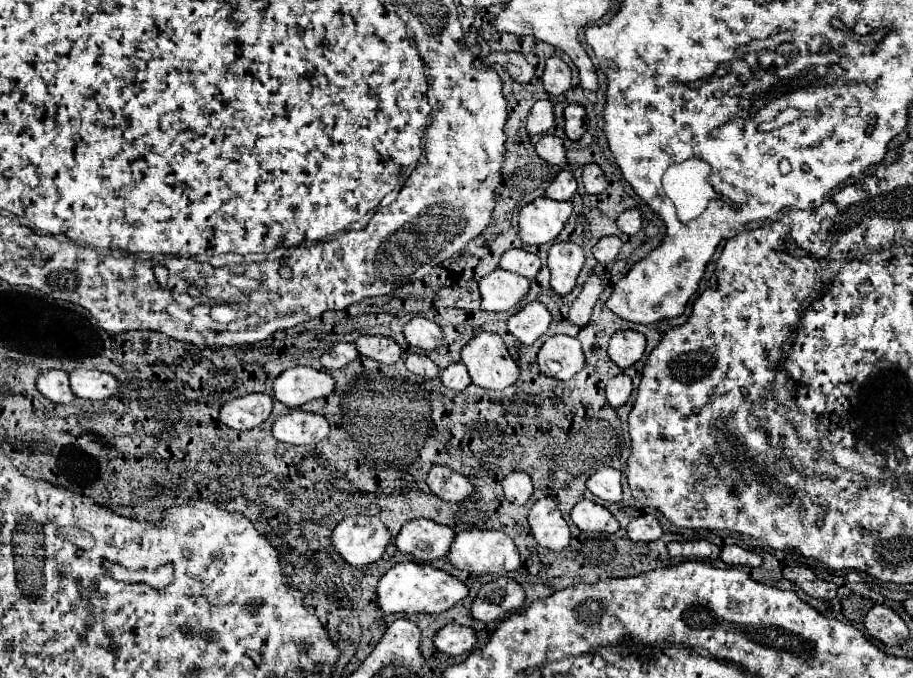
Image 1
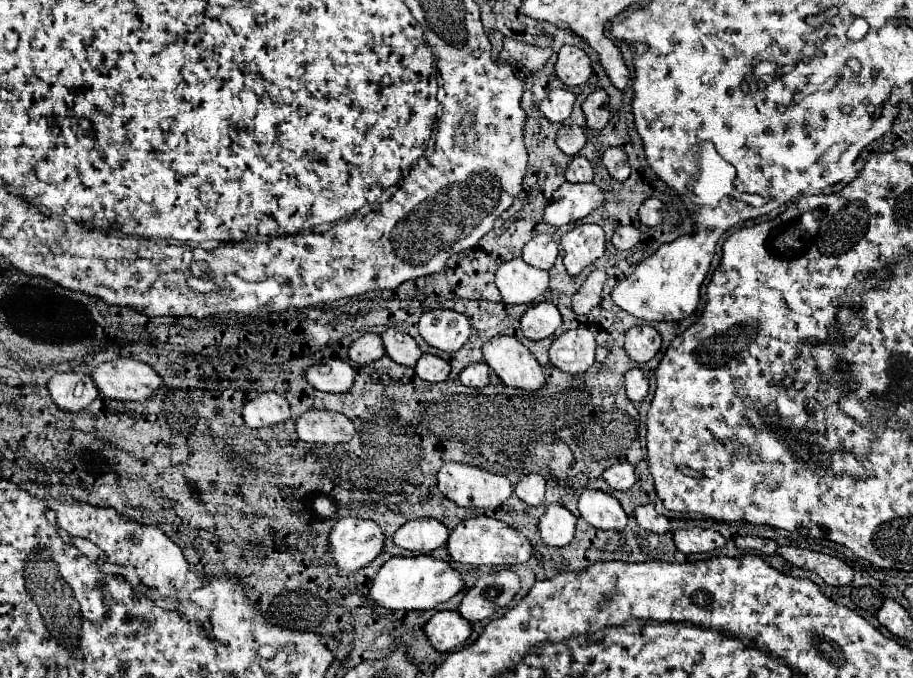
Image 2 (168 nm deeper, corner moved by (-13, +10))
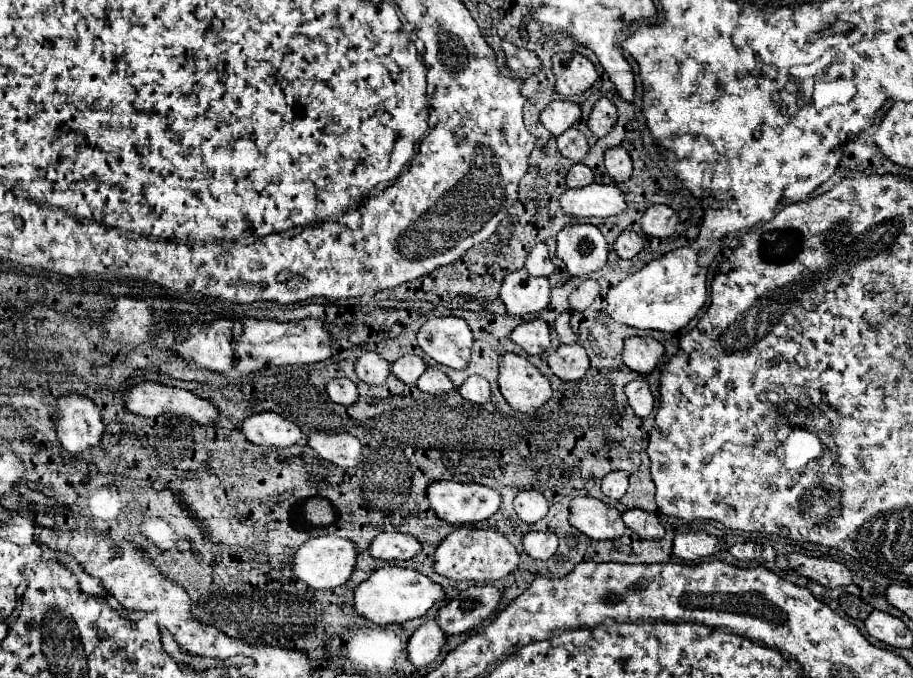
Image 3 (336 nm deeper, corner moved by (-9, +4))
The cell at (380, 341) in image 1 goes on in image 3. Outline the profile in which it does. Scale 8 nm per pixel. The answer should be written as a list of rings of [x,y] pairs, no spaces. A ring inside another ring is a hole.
[[[402,355],[400,359],[396,359],[396,361],[392,363],[392,373],[394,373],[400,381],[404,381],[404,383],[408,383],[408,385],[416,385],[418,377],[420,377],[424,371],[426,371],[426,363],[424,363],[422,357],[418,357],[418,355]]]

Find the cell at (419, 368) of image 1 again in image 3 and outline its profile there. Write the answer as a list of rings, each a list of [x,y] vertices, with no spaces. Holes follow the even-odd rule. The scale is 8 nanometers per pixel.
[[[428,367],[424,371],[424,375],[416,381],[416,387],[424,393],[432,393],[432,395],[442,395],[442,393],[448,393],[454,389],[452,381],[448,379],[448,375],[440,369],[434,369],[434,367]]]

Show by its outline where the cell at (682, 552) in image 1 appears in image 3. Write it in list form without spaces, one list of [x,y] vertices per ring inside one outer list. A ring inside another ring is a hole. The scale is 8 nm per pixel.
[[[704,531],[678,533],[674,537],[674,555],[684,561],[700,561],[706,557],[714,557],[720,549],[720,541]]]

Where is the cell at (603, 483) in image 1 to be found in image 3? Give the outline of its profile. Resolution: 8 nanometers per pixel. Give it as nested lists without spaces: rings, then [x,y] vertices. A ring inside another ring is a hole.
[[[610,471],[604,479],[602,479],[602,493],[608,499],[620,499],[628,489],[628,475],[624,471]]]

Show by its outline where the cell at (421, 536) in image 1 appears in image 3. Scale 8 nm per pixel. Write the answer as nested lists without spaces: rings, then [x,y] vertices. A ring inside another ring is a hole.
[[[380,533],[372,545],[370,553],[376,559],[412,559],[422,551],[422,545],[416,537],[408,533]]]

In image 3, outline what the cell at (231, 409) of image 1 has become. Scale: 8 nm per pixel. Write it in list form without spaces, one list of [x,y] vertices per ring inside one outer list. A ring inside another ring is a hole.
[[[262,411],[250,415],[242,423],[242,431],[248,441],[270,447],[288,447],[302,441],[302,431],[292,421],[274,411]]]

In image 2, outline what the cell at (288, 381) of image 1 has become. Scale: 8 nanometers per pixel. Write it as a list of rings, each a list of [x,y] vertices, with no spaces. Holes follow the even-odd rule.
[[[328,359],[324,365],[314,365],[306,371],[312,387],[326,393],[346,393],[354,383],[354,369],[340,359]]]

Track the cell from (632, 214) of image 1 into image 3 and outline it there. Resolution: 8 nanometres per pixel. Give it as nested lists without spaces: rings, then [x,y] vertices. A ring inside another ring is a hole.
[[[650,205],[642,215],[642,231],[650,237],[670,237],[676,223],[678,215],[666,205]]]

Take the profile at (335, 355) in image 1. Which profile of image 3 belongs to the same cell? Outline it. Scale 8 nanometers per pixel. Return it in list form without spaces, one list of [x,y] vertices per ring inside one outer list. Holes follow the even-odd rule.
[[[366,351],[356,359],[356,373],[370,385],[382,385],[390,375],[390,363],[384,361],[376,351]]]

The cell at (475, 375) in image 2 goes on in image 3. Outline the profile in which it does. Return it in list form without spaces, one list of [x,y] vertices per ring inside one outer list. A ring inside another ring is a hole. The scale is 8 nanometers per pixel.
[[[470,375],[462,387],[458,389],[460,395],[472,403],[486,403],[490,399],[490,385],[480,375]]]

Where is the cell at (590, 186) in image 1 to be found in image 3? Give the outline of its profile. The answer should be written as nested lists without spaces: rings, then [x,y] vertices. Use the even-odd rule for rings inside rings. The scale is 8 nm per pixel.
[[[612,147],[604,153],[604,165],[606,165],[606,171],[608,175],[616,181],[616,183],[622,183],[622,181],[628,181],[630,175],[632,175],[632,161],[630,161],[630,155],[626,149],[622,147]]]

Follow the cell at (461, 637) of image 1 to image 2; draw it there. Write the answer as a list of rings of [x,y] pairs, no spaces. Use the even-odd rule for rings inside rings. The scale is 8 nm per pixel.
[[[436,611],[424,625],[424,635],[428,637],[430,645],[440,653],[462,647],[468,641],[470,633],[470,621],[460,617],[458,611]]]

